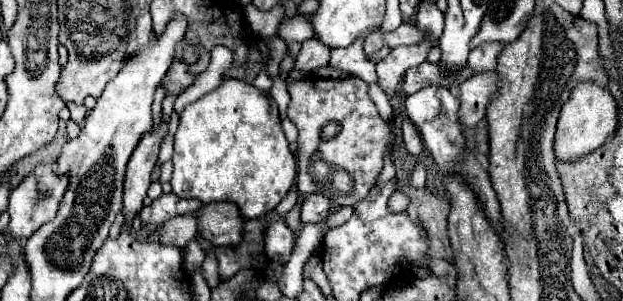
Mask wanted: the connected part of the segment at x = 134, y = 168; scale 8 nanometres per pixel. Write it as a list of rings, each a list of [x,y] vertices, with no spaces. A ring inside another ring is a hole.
[[[161,123],[157,131],[149,131],[137,145],[135,153],[129,159],[127,173],[125,173],[125,185],[123,185],[123,225],[131,225],[135,215],[143,207],[143,197],[147,195],[147,189],[151,185],[151,171],[157,163],[159,145],[167,133],[167,127]]]

